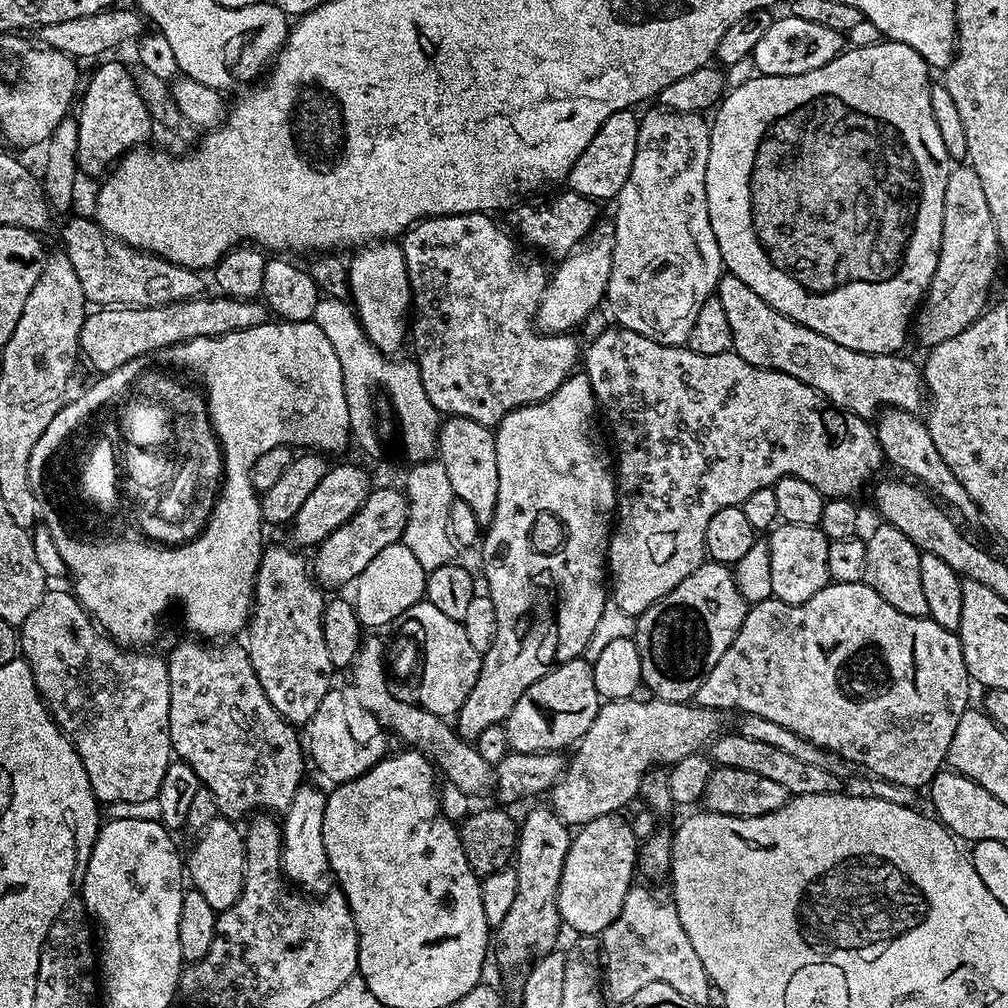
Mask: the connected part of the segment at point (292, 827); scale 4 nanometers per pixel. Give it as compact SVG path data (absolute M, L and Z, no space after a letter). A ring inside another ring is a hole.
M304 782L294 794L294 802L290 802L288 811L282 816L284 850L281 861L284 863L284 875L297 889L308 894L323 893L328 886L327 880L330 880L328 855L322 834L327 801L325 789L311 788L308 782Z

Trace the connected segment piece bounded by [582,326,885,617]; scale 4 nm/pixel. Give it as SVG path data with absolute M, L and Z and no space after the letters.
M611 326L592 345L585 347L582 352L582 372L587 376L590 386L596 395L596 403L602 409L602 416L608 419L612 427L612 440L614 445L614 467L618 481L618 495L616 497L616 514L614 517L614 531L608 541L607 571L610 573L611 599L626 610L626 614L639 616L645 612L658 598L670 594L686 574L690 574L699 564L705 563L704 535L710 518L723 508L735 508L743 505L754 490L770 488L782 478L793 476L803 478L810 482L814 490L818 490L825 498L833 496L846 496L849 498L857 495L856 491L864 484L864 479L871 472L876 472L880 464L885 463L884 452L876 440L875 427L865 417L856 416L846 412L828 401L821 392L815 392L810 386L798 382L798 378L790 378L790 374L775 372L769 368L759 368L746 362L735 352L722 354L698 354L686 346L675 344L659 344L642 334L634 334L634 330L626 330L619 326Z

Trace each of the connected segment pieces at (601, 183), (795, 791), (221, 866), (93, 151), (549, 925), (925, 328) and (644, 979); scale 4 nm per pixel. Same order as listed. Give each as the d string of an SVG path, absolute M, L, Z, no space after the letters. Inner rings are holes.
M627 108L618 114L610 114L610 118L606 118L606 122L598 126L594 138L590 138L586 150L578 154L574 166L566 177L567 187L593 202L615 201L622 186L626 186L626 178L630 178L630 170L634 166L634 154L638 150L639 129L640 116L633 109Z
M739 730L721 731L719 736L712 739L706 752L713 765L722 768L750 770L753 774L762 774L762 778L770 778L774 782L779 782L781 786L786 786L789 797L830 794L841 791L842 788L841 777L830 774L830 770L801 762L800 759L793 758L791 754L778 750L778 746L769 746L768 743L758 742L755 738L746 738Z
M217 818L208 823L207 828L199 833L196 845L192 848L192 853L186 856L186 876L190 881L191 887L195 891L202 894L202 898L206 898L206 902L210 902L210 906L214 906L217 914L225 912L230 906L234 906L234 902L238 902L240 891L244 885L244 867L246 866L246 854L244 853L244 832L236 829L237 825L227 818Z
M104 64L93 71L89 88L79 97L78 168L81 173L89 172L92 176L98 175L100 171L103 173L109 165L119 161L125 152L143 145L147 141L144 139L154 129L153 118L139 97L131 71L127 67L124 69L121 64Z
M551 806L530 809L525 814L524 820L522 816L514 857L514 867L518 874L518 890L514 894L514 902L510 906L506 918L502 918L500 927L494 932L497 944L496 950L494 948L494 960L496 956L498 967L505 968L508 972L516 972L519 968L527 969L534 960L532 952L543 954L551 952L557 947L556 939L560 936L560 928L562 929L558 910L558 886L564 881L562 866L566 866L566 854L572 849L572 838L573 833L570 831L569 825L564 823L564 819Z
M956 166L948 173L946 198L944 199L944 217L942 218L942 246L938 254L938 266L934 278L914 317L914 336L917 336L925 349L931 350L935 344L946 342L966 330L989 307L988 291L992 288L992 279L996 276L996 263L1000 260L1002 249L998 234L994 230L994 218L990 214L990 205L986 202L986 190L982 190L982 181L971 166Z
M629 887L618 918L614 918L599 937L603 995L619 1006L626 998L634 998L642 986L666 982L674 986L682 998L690 998L690 1002L704 1006L714 996L714 985L708 979L706 966L702 966L702 958L698 958L694 946L690 946L686 930L682 930L682 918L678 918L676 905L671 899L656 896L655 887L644 887L648 888Z

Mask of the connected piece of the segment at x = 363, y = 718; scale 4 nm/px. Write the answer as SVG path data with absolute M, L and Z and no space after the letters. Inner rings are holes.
M338 688L328 691L325 698L322 698L321 705L315 710L306 731L309 759L311 763L313 760L321 774L332 784L352 781L369 772L389 751L386 740L388 734L384 726L354 698L349 699L346 704L342 703L342 694Z

